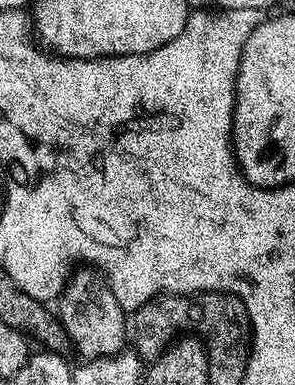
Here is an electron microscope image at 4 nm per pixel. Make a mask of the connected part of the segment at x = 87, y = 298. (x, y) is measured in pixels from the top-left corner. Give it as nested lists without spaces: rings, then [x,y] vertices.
[[[97,270],[78,271],[66,280],[56,300],[56,314],[61,330],[74,342],[83,360],[108,357],[123,350],[128,343],[128,315]]]

